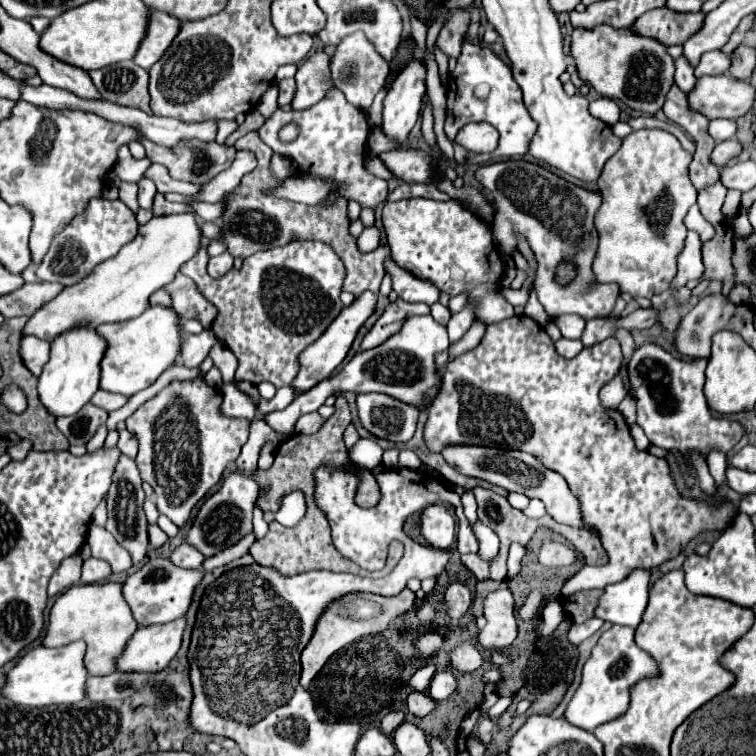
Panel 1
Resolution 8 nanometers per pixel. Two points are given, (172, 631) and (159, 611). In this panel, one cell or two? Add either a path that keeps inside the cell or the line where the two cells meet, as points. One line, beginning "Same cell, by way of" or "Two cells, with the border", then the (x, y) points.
Two cells, with the border (140, 627), (151, 626), (151, 624), (166, 624), (167, 622), (171, 622), (171, 620), (179, 619), (181, 616), (186, 616)

